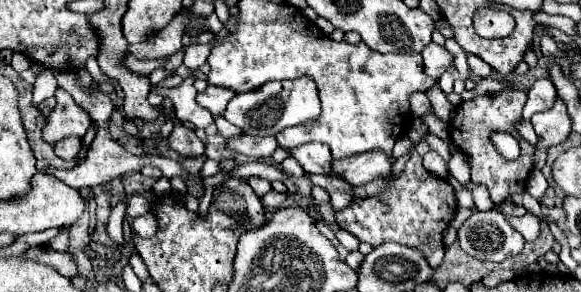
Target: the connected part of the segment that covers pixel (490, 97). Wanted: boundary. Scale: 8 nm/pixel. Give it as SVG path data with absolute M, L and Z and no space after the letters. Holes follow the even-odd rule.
M505 88L497 94L487 94L487 96L477 96L471 102L461 102L457 106L455 118L451 120L451 140L457 148L461 148L463 152L467 152L469 160L471 160L471 182L473 184L485 184L489 190L489 196L493 200L495 206L503 204L507 196L511 194L521 194L525 192L525 180L527 174L531 172L531 156L533 156L533 146L523 140L519 136L519 132L515 130L515 120L521 118L521 110L523 104L527 100L527 92L517 90L517 88ZM493 130L501 130L501 132L509 132L513 134L519 144L521 144L521 156L513 162L505 160L503 156L497 154L495 146L489 140L489 134Z

